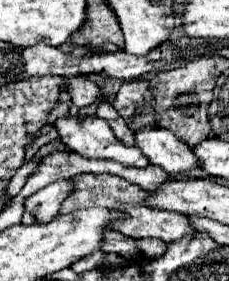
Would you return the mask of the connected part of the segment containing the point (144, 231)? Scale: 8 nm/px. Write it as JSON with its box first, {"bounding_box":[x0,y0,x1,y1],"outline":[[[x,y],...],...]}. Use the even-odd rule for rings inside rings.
{"bounding_box":[61,174,195,242],"outline":[[[77,174],[73,176],[75,182],[75,190],[69,194],[69,198],[65,198],[65,202],[61,204],[61,214],[69,214],[73,210],[79,208],[91,208],[91,206],[103,206],[103,208],[115,208],[127,214],[125,220],[117,220],[113,224],[113,230],[119,230],[125,236],[131,238],[159,238],[163,242],[173,242],[177,238],[185,238],[185,236],[193,236],[195,230],[189,222],[189,218],[185,214],[177,214],[177,212],[165,212],[165,210],[157,210],[145,204],[149,192],[143,190],[137,184],[129,184],[127,180],[119,178],[119,176],[111,176],[111,174]]]}

